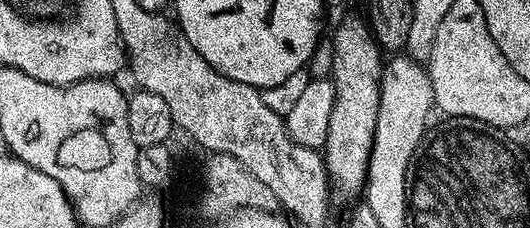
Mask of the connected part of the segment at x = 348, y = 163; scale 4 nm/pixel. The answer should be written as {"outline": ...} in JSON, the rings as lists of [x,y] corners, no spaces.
{"outline":[[[347,18],[333,31],[335,47],[333,48],[333,66],[330,79],[335,83],[335,99],[329,112],[329,132],[325,144],[321,148],[323,163],[327,166],[327,176],[332,187],[343,194],[355,194],[367,184],[367,169],[374,144],[374,128],[377,126],[379,81],[385,63],[375,37],[371,35],[368,19]]]}

